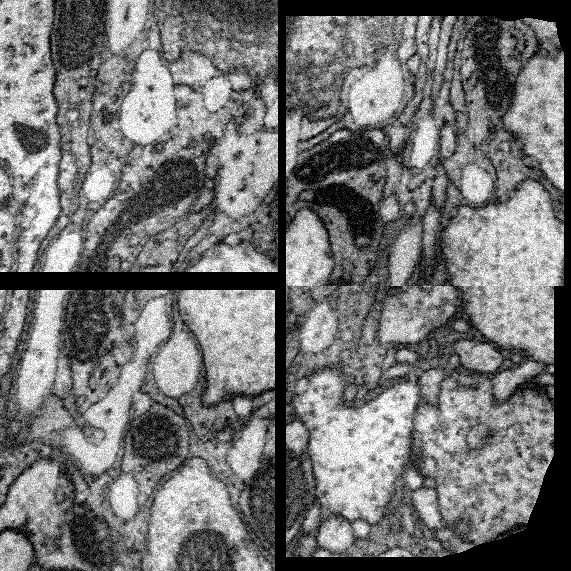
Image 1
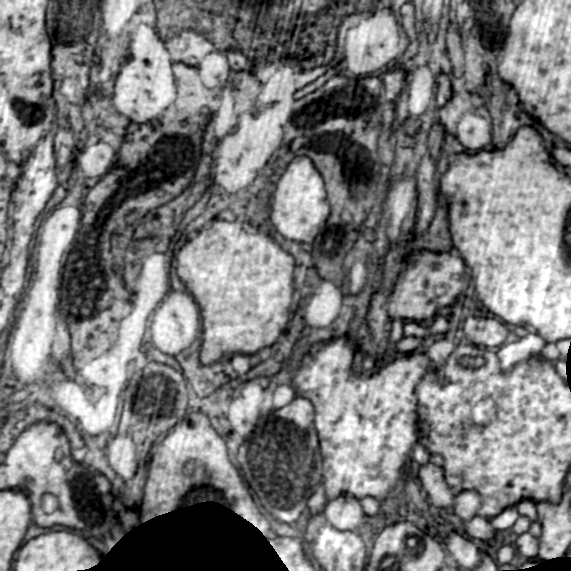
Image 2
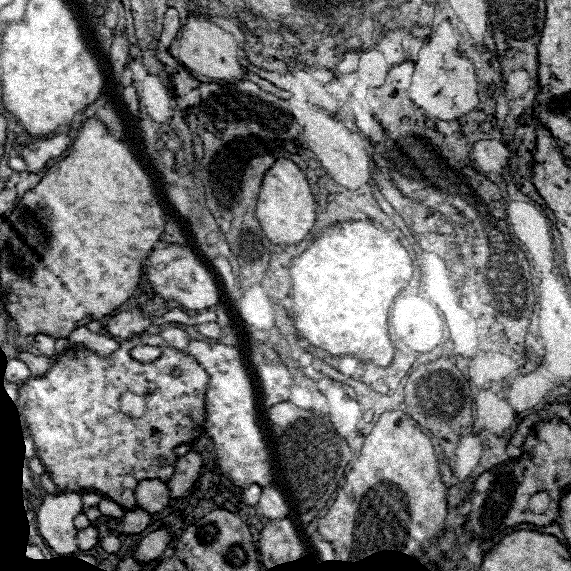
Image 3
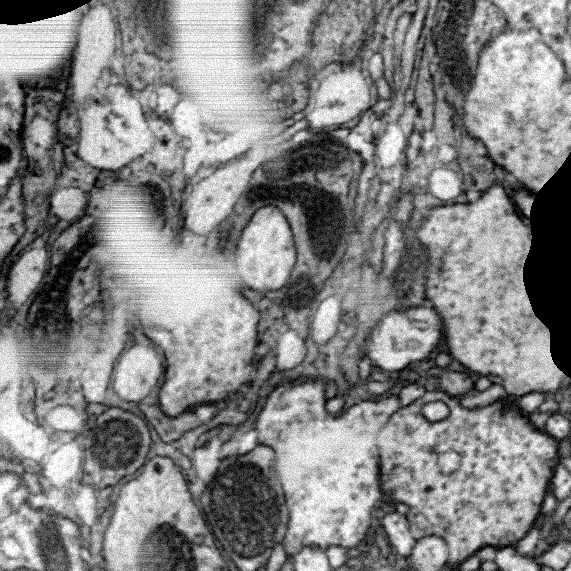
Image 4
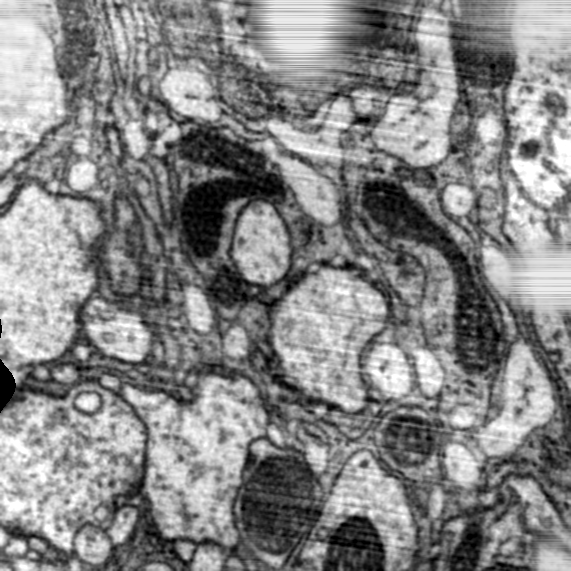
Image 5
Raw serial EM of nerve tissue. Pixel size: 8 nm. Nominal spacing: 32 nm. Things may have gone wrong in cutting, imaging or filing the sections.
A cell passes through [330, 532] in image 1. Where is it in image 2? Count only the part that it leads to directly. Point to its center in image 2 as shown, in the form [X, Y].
[344, 513]

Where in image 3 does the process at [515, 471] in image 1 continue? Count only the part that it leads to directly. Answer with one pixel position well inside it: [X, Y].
[89, 447]

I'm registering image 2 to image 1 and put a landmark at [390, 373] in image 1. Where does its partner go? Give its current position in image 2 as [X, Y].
[396, 348]

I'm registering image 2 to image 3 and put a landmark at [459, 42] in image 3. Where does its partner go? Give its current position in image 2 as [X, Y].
[130, 48]

